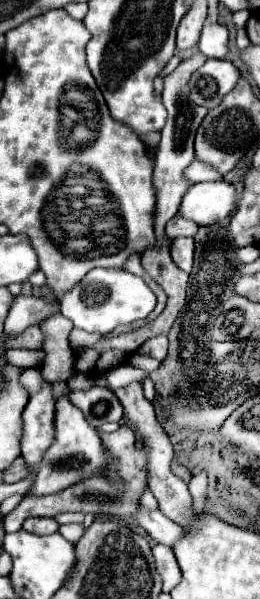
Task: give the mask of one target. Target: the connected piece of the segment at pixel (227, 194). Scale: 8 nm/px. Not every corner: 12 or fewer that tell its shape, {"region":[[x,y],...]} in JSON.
{"region":[[192,184],[180,216],[198,226],[226,218],[236,206],[234,186]]}

